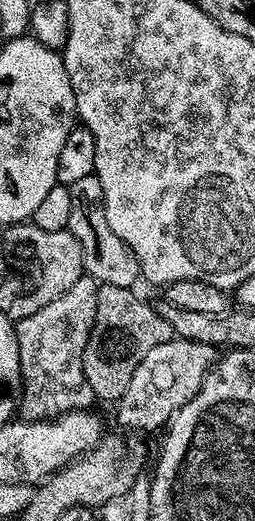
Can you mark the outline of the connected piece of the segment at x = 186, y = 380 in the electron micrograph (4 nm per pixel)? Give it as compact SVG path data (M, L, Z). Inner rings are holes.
M173 338L162 346L154 346L154 350L150 350L150 354L138 362L138 370L130 374L130 386L126 386L115 405L117 422L132 432L152 432L160 427L163 429L177 410L186 406L194 394L198 394L217 359L217 349L202 342Z

